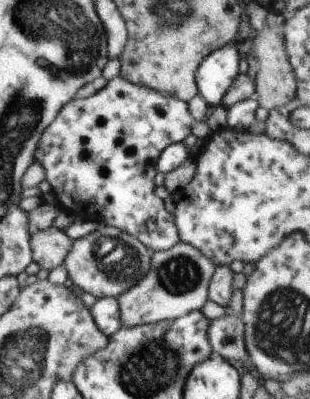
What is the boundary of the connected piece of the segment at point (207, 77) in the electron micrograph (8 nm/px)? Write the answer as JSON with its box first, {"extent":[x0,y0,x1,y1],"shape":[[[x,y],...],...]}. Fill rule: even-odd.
{"extent":[196,42,240,109],"shape":[[[234,42],[206,55],[196,71],[197,89],[211,109],[222,104],[222,99],[239,75],[240,55]]]}

